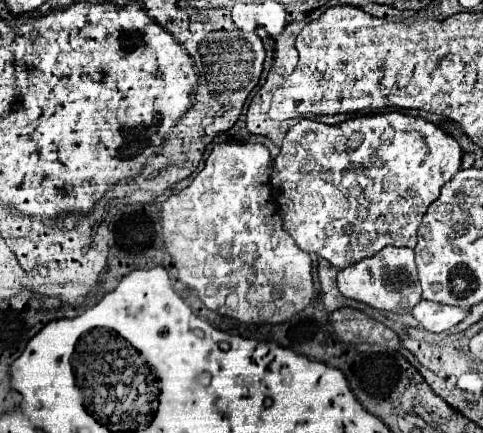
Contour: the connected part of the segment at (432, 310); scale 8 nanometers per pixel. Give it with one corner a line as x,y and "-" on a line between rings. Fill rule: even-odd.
419,301
411,315
419,321
421,327
425,327
427,331
433,333
441,333
441,331
449,331
453,329
459,321
465,319
467,311
461,307
447,307
441,303
433,303
433,301

